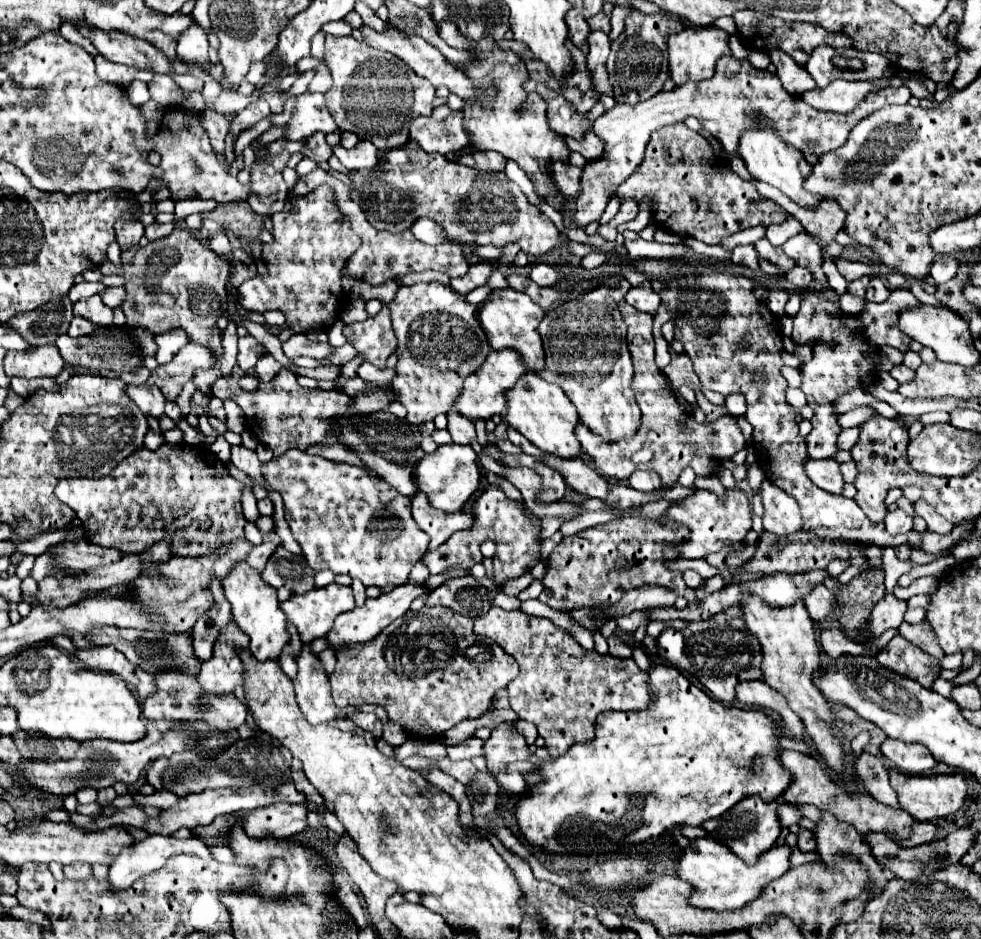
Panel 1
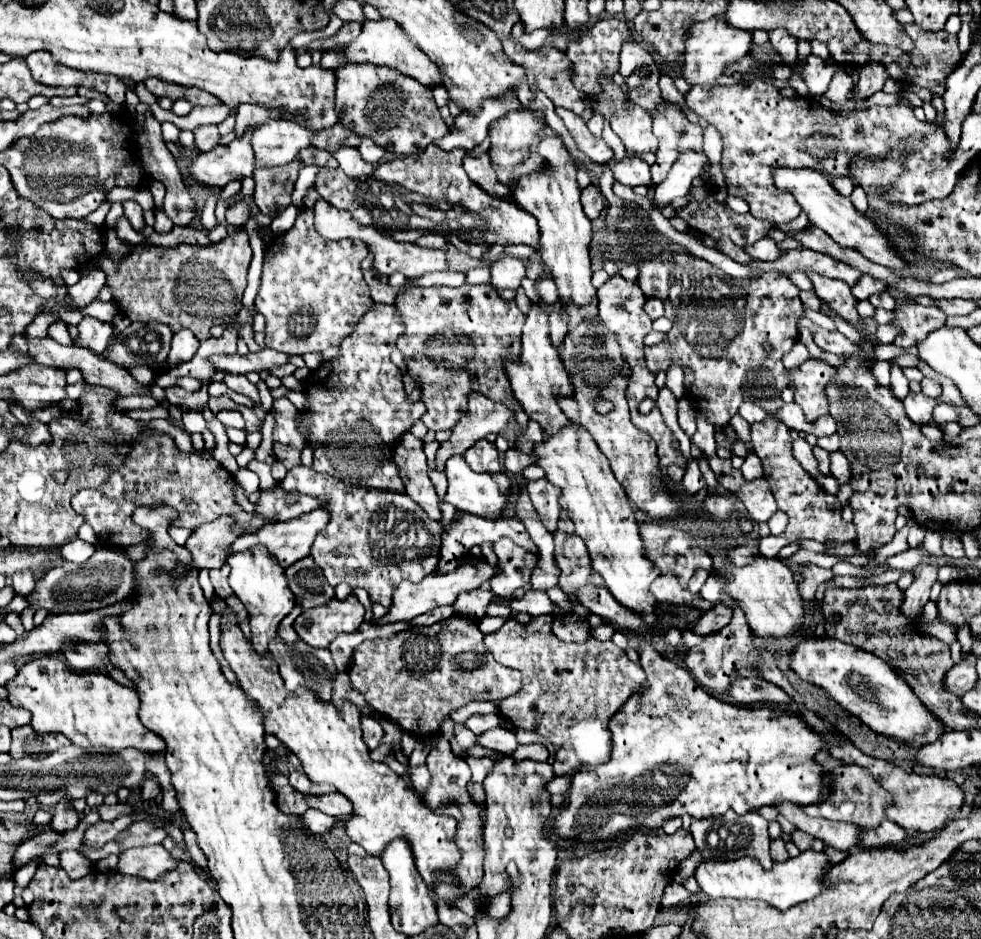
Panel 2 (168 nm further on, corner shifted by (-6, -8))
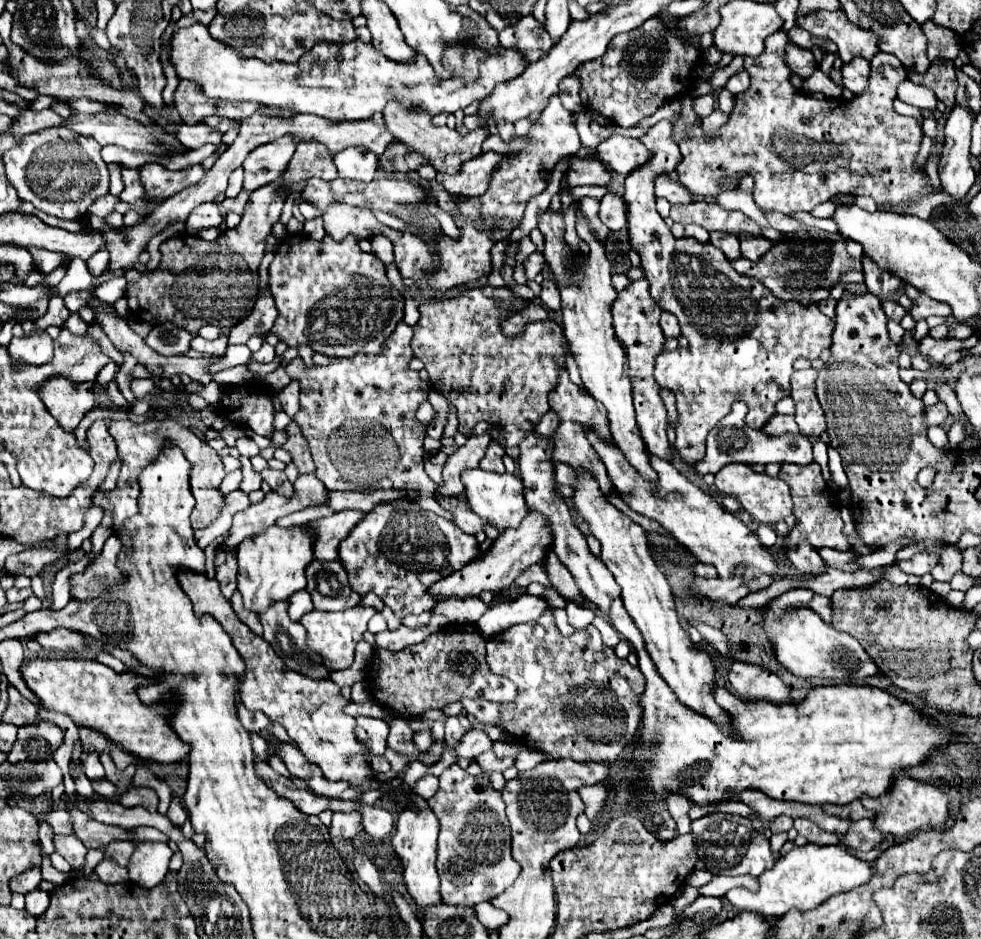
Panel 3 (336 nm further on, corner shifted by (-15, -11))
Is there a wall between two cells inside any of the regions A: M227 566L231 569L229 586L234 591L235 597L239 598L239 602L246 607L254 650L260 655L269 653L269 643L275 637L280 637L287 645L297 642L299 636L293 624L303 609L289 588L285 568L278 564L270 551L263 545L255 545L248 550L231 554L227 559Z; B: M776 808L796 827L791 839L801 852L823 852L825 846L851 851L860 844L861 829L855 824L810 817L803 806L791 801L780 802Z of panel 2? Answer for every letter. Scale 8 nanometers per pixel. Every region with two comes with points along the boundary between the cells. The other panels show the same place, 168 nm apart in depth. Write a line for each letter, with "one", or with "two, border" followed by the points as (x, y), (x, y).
A: two, border (296, 602), (293, 608), (277, 625), (277, 636)
B: two, border (796, 829), (805, 831), (825, 845)

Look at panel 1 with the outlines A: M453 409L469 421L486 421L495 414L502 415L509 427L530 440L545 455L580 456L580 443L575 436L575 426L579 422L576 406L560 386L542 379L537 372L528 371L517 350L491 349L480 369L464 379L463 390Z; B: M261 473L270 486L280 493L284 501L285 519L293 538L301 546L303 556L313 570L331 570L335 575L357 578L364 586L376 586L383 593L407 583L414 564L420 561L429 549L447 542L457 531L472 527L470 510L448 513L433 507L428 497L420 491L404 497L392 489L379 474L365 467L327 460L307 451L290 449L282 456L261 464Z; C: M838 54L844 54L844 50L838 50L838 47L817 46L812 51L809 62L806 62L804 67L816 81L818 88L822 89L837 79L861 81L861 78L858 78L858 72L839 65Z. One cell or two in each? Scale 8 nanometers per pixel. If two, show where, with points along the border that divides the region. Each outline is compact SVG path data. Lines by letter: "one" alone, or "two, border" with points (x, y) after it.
A: two, border (527, 371), (504, 395), (505, 407), (503, 415)
B: two, border (409, 497), (410, 513), (415, 523), (427, 535), (429, 548)
C: one

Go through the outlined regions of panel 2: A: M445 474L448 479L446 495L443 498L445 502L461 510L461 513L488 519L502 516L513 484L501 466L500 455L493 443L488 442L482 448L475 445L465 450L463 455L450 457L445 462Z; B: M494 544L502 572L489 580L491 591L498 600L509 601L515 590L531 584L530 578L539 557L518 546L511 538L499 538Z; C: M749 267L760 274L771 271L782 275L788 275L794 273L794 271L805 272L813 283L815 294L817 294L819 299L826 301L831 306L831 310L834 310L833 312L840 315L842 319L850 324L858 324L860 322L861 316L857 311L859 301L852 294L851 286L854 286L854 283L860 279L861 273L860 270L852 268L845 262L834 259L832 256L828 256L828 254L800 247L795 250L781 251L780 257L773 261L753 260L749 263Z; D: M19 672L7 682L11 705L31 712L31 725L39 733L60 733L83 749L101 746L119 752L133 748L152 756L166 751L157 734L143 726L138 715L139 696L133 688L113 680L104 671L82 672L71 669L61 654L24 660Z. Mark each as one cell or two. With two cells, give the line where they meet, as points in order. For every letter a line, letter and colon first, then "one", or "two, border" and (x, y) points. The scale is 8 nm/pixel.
A: two, border (463, 455), (463, 459), (475, 471), (491, 473), (502, 469)
B: one
C: two, border (806, 272), (812, 270), (822, 275), (832, 276), (841, 279), (850, 286)
D: one

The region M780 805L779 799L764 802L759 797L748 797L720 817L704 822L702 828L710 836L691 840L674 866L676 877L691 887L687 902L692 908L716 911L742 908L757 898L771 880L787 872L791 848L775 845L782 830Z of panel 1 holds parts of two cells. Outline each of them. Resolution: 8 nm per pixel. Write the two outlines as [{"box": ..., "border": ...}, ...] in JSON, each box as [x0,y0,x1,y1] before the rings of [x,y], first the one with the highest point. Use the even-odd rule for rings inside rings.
[{"box":[702,797,782,865],"border":[[[748,797],[740,800],[720,817],[704,822],[702,828],[711,838],[722,842],[734,855],[743,859],[744,863],[752,865],[759,859],[760,854],[775,846],[779,838],[780,830],[782,830],[779,817],[780,805],[779,799],[764,802],[759,797]]]},{"box":[674,838,791,911],"border":[[[698,838],[691,840],[689,846],[683,848],[676,860],[674,872],[691,887],[688,901],[692,908],[716,911],[742,908],[757,898],[758,894],[771,880],[779,878],[789,869],[791,848],[787,845],[775,845],[759,855],[756,863],[748,865],[738,858],[722,842],[714,838]]]}]

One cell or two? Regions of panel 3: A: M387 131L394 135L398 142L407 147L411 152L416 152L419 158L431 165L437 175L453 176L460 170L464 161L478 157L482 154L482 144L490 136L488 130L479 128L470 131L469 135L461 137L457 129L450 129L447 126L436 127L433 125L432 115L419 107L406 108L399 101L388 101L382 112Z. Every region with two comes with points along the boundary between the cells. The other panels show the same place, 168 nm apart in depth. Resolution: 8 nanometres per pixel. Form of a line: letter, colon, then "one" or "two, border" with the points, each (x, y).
A: one

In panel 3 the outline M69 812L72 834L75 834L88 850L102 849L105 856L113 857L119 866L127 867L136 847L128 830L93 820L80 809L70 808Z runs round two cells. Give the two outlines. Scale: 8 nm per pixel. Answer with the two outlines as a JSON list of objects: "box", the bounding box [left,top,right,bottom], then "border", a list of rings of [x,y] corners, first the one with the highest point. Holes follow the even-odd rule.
[{"box":[70,808,133,850],"border":[[[70,808],[70,828],[72,834],[79,838],[87,849],[105,850],[110,841],[133,841],[132,834],[126,829],[105,825],[93,820],[80,809]]]},{"box":[104,841,136,867],"border":[[[110,841],[109,846],[104,850],[104,855],[113,857],[119,866],[127,867],[131,855],[135,852],[136,843],[132,841]]]}]

